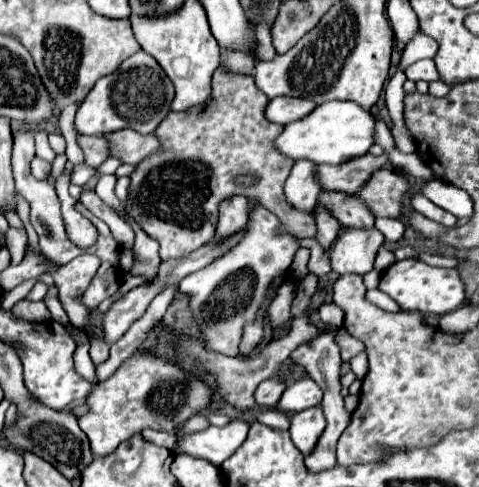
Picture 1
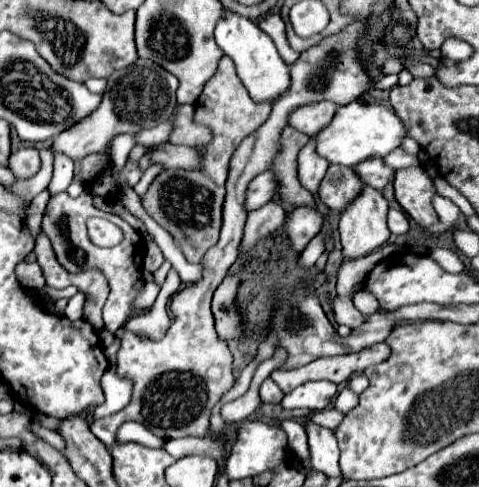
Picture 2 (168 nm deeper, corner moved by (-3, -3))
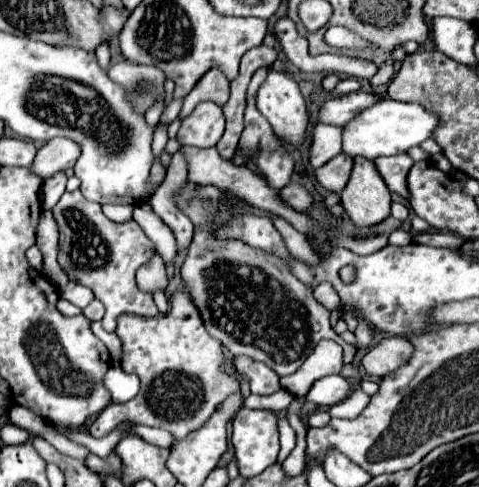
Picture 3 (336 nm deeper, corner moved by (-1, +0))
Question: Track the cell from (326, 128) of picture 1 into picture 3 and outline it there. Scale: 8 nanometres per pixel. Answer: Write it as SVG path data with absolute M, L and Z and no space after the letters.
M381 99L375 105L363 109L343 127L343 153L349 157L375 159L381 155L405 153L409 147L429 139L433 129L439 125L437 115L421 109L415 103L399 103L393 99Z

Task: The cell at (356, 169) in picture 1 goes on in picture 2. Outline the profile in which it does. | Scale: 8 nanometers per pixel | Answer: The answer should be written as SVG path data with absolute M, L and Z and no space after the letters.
M381 158L365 160L363 164L357 164L355 170L357 170L361 182L365 182L365 184L377 188L377 190L383 190L387 186L387 182L391 180L391 176L395 174L395 170L387 168Z

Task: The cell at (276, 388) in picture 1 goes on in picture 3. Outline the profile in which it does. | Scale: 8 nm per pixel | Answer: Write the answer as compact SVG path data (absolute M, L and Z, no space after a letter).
M235 357L235 367L237 371L245 373L251 383L251 393L255 395L271 395L281 389L279 385L279 375L273 373L267 365L247 359L247 357Z

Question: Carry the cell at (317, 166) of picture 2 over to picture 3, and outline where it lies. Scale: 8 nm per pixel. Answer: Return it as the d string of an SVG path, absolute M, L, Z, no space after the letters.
M315 125L309 145L309 165L313 169L319 169L339 153L341 153L341 127Z

